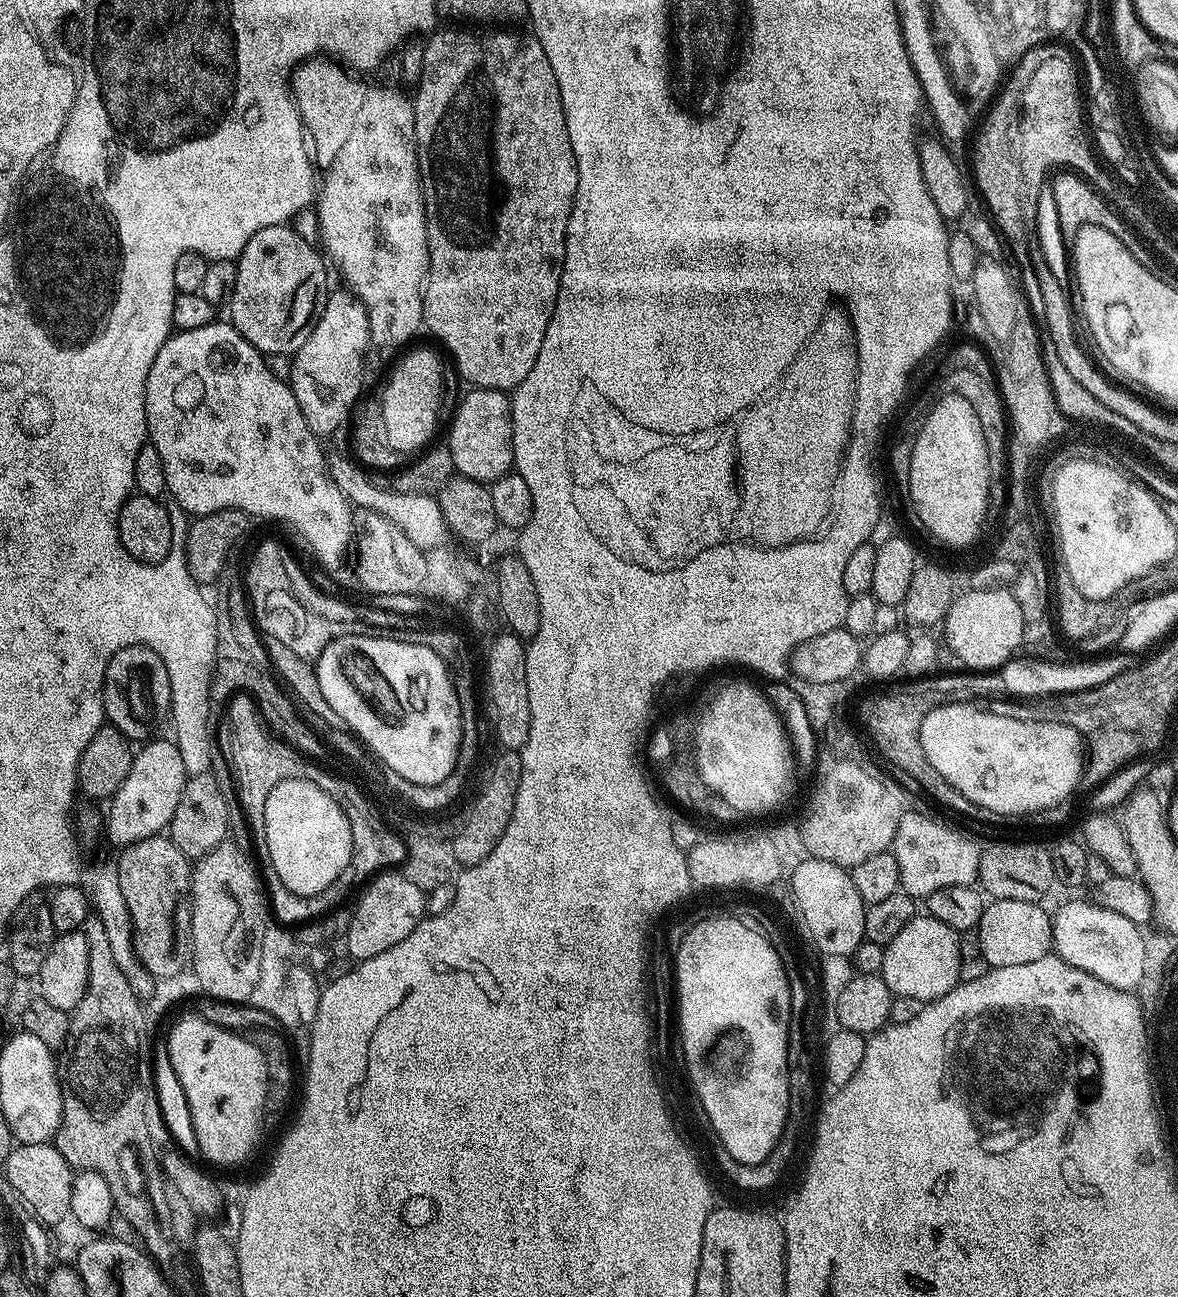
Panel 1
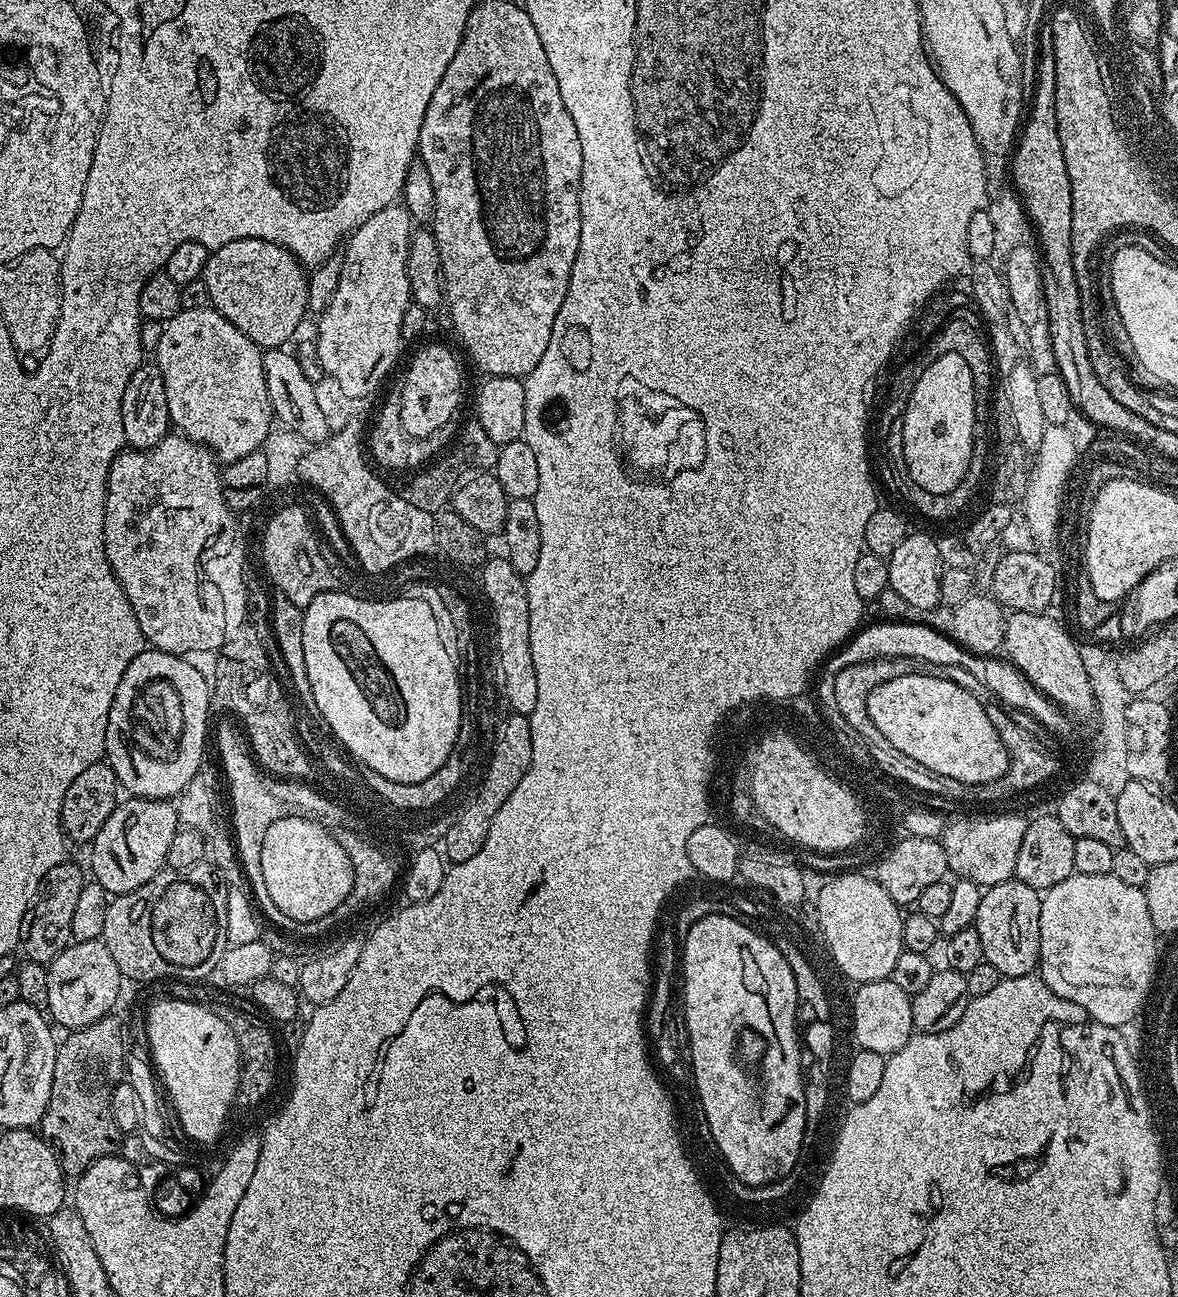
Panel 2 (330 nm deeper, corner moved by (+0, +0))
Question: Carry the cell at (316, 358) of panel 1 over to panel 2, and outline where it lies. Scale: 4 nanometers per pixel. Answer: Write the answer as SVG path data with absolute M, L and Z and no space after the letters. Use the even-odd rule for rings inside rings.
M397 202L378 210L378 214L370 214L366 222L362 222L351 236L347 237L343 245L344 265L342 266L342 278L338 278L338 290L334 290L334 298L326 306L326 310L319 313L318 320L320 325L316 328L316 356L320 359L320 364L324 367L324 372L345 392L348 396L368 396L384 379L388 376L388 371L396 364L396 359L400 356L400 347L402 347L402 314L406 314L409 304L413 303L410 288L410 278L407 274L407 256L408 245L412 240L414 224L412 216L403 208L403 203Z

